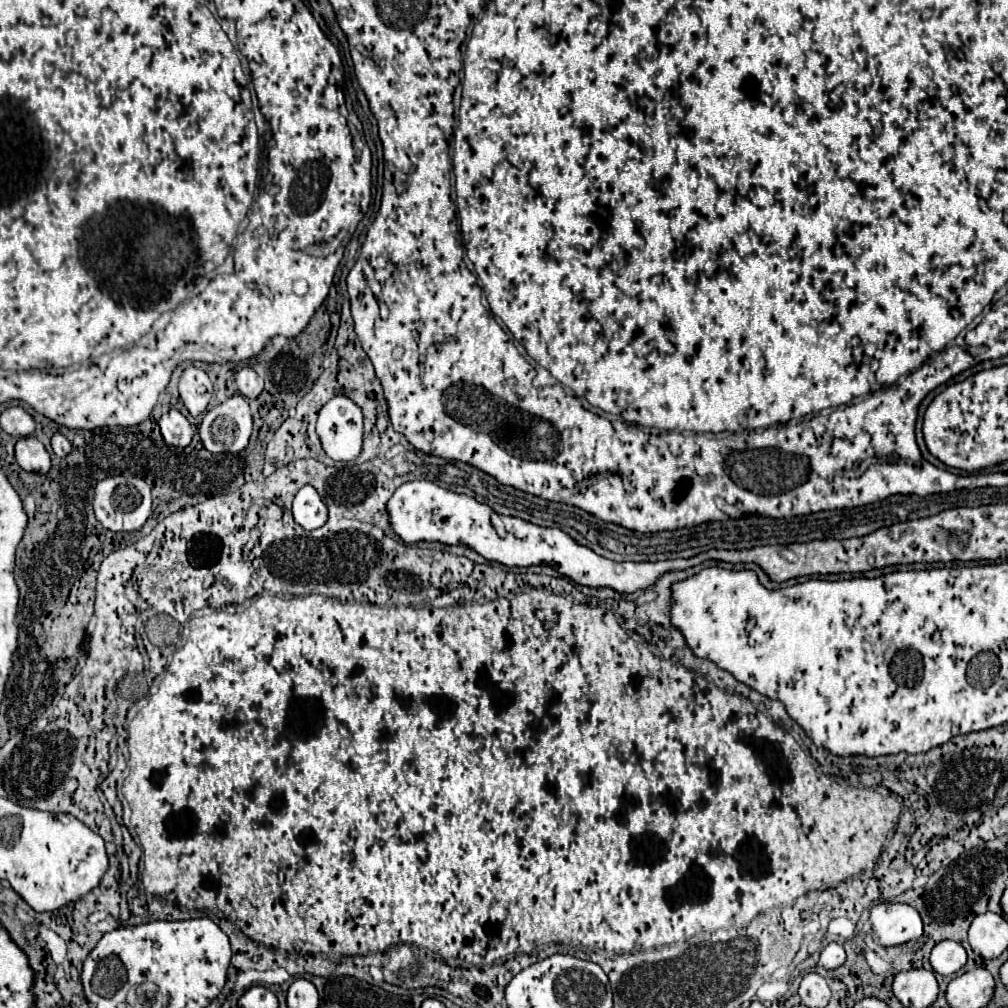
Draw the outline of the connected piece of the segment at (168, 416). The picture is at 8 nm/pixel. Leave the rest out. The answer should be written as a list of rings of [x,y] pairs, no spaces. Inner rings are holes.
[[[170,409],[160,417],[160,431],[164,441],[174,447],[188,447],[194,435],[194,427],[178,409]]]

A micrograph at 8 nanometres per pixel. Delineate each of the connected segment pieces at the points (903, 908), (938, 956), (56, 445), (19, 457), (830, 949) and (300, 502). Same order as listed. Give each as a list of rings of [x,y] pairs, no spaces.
[[[880,903],[870,909],[872,933],[880,945],[902,945],[922,935],[920,913],[906,903]]]
[[[940,941],[930,953],[930,965],[940,975],[954,975],[968,961],[966,949],[958,941]]]
[[[54,433],[54,437],[52,437],[52,449],[54,449],[54,453],[58,457],[66,457],[70,453],[72,445],[70,445],[70,441],[62,433]]]
[[[22,437],[16,443],[16,461],[24,471],[48,473],[50,471],[50,455],[46,447],[36,437]]]
[[[828,943],[820,953],[820,965],[824,969],[836,969],[846,961],[844,947],[840,943]]]
[[[304,485],[292,503],[294,521],[302,525],[306,531],[320,529],[328,521],[328,509],[312,485]]]

